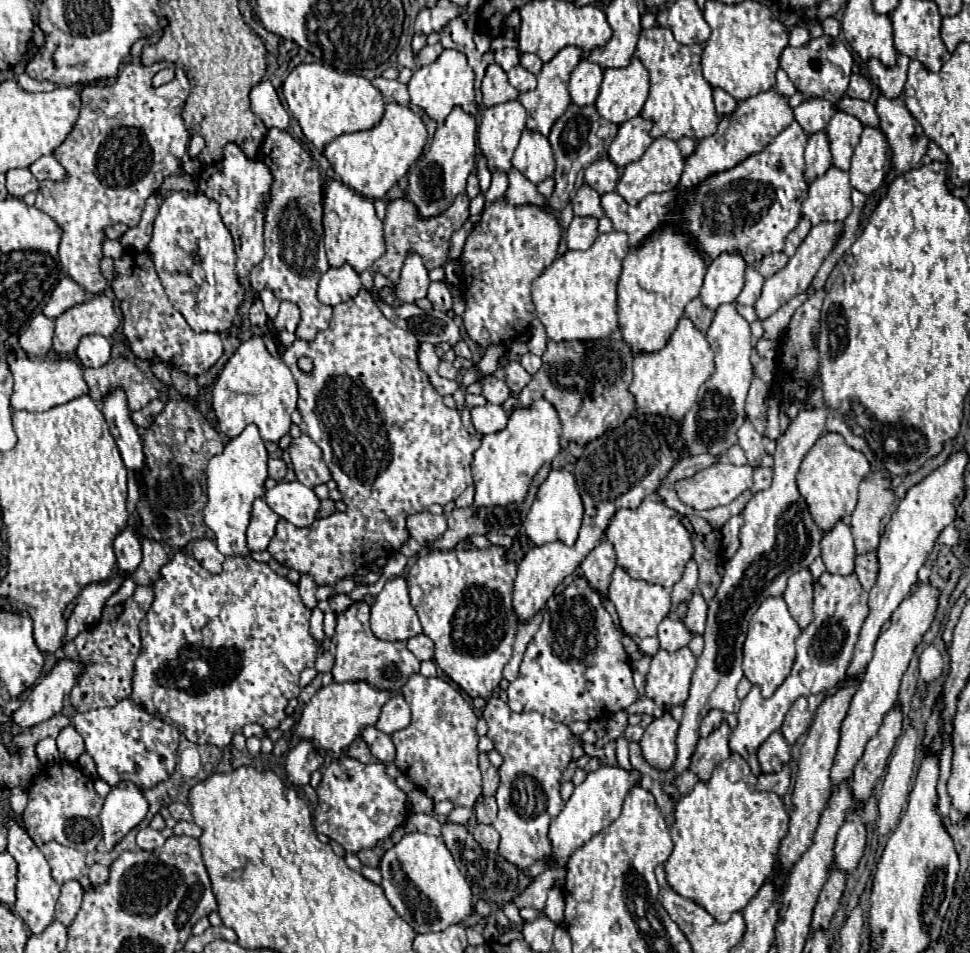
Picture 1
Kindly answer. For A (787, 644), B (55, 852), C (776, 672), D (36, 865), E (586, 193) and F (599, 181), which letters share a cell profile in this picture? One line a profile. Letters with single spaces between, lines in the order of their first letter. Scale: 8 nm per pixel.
A C
B
D
E
F

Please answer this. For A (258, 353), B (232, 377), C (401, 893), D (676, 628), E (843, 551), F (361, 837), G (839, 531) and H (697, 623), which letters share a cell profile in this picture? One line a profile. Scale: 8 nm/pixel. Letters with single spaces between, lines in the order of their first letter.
A B
C
D
E G
F
H

